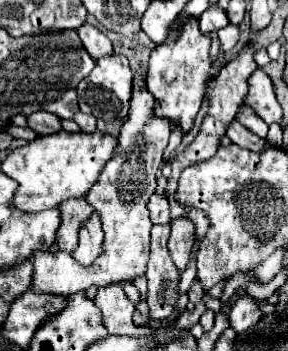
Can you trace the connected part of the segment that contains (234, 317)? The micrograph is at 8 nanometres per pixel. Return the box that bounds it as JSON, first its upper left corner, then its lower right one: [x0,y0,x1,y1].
[229,296,261,332]

